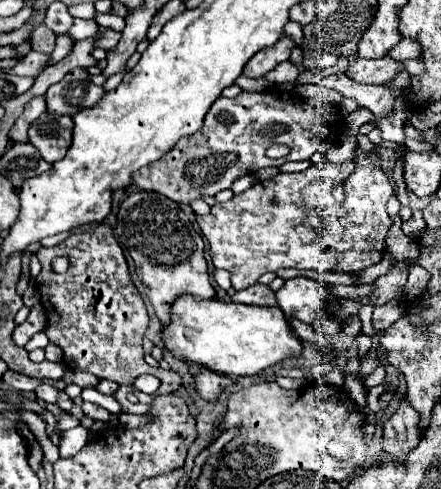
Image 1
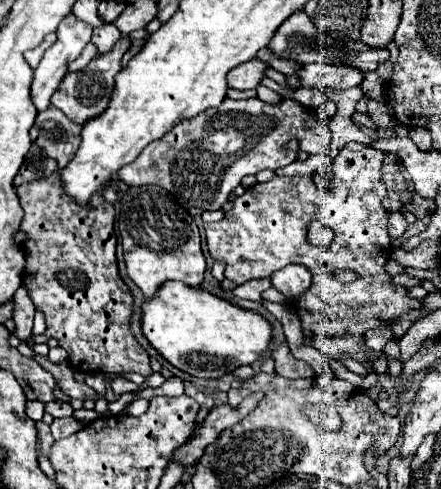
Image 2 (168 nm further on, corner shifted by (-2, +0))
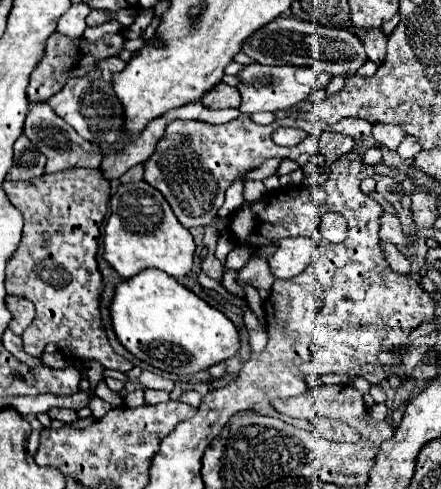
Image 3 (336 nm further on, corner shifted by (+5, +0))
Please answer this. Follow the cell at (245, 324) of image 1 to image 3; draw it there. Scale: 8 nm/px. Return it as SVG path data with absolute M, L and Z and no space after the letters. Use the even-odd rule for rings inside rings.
M142 270L122 280L110 302L112 330L118 342L138 360L178 376L192 376L232 358L240 348L236 326L194 292L160 270Z

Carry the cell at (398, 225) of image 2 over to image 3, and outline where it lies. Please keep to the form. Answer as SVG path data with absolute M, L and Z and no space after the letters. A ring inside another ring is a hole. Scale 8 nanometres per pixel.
M382 242L382 252L386 256L386 262L390 264L390 268L402 276L410 276L410 262L406 260L406 256L394 246L394 244L384 244Z

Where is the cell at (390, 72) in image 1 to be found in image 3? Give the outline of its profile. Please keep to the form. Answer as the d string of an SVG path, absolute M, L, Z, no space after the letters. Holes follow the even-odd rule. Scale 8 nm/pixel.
M248 64L238 72L240 82L236 84L242 104L240 112L276 112L288 110L298 102L306 100L306 96L316 90L324 88L330 82L330 74L320 72L312 66L262 66L262 64Z

